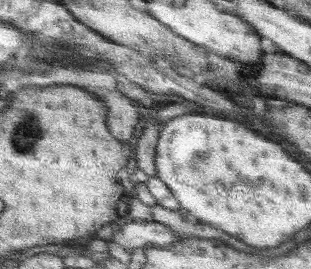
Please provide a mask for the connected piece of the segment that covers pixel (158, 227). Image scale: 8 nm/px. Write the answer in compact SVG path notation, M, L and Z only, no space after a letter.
M131 221L112 231L110 242L132 250L154 246L168 247L174 242L183 242L187 236L175 234L163 223L153 221Z

